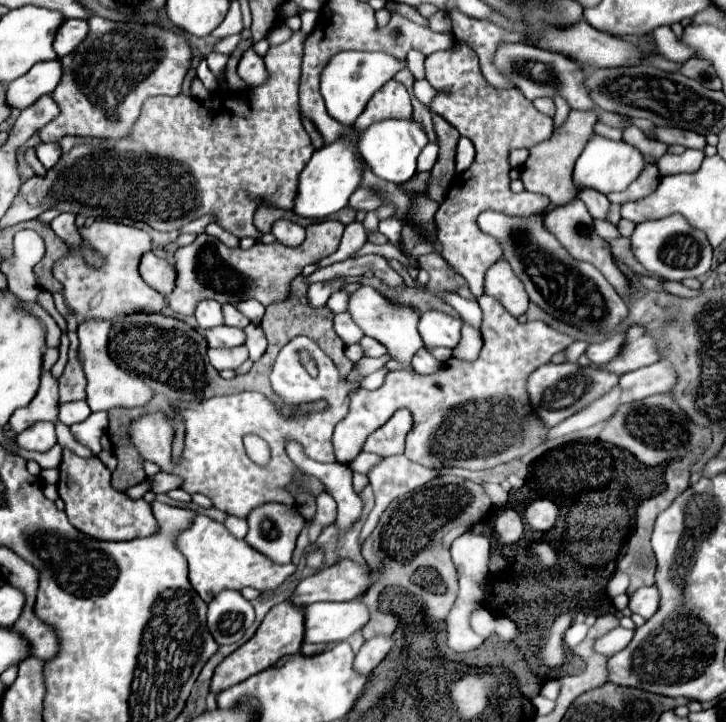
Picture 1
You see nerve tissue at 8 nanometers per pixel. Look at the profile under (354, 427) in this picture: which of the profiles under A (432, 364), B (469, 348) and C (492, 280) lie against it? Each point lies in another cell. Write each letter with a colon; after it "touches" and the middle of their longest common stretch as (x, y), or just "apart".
A: touches (429, 373)
B: touches (479, 351)
C: touches (501, 304)

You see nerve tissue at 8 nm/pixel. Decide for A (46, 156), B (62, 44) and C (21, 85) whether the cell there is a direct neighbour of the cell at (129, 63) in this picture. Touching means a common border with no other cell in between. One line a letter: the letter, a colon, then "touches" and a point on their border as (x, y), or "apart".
A: touches (49, 142)
B: touches (80, 42)
C: touches (61, 76)

